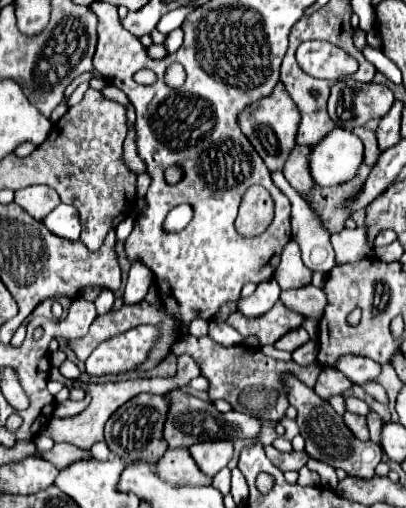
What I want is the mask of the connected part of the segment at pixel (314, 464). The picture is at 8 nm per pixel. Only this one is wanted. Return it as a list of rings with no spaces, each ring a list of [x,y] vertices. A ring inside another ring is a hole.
[[[310,459],[310,461],[308,461],[308,467],[320,475],[320,485],[322,485],[322,487],[336,491],[334,487],[338,485],[338,477],[336,477],[336,471],[334,471],[330,465],[326,465],[326,463],[322,463],[322,461],[316,461],[316,459]]]

